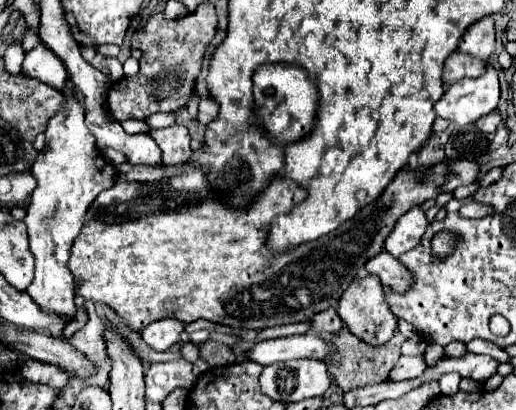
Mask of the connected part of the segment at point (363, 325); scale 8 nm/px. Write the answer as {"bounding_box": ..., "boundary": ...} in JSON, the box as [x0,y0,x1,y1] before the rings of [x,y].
{"bounding_box":[338,275,398,347],"boundary":[[[366,275],[360,281],[354,281],[342,293],[338,301],[338,315],[350,333],[354,333],[358,339],[372,347],[388,343],[398,327],[398,319],[392,315],[392,311],[388,311],[388,303],[384,303],[384,287],[380,279],[376,279],[376,275]]]}

